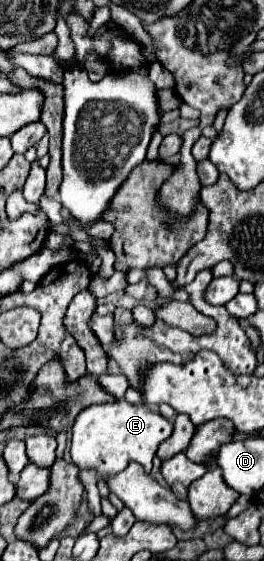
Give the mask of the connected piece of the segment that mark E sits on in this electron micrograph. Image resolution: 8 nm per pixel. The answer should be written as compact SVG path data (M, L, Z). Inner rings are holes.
M117 400L81 410L71 430L71 456L79 468L95 468L101 476L113 476L135 460L149 474L157 446L173 432L173 420L163 418L149 404L129 404L127 400Z

